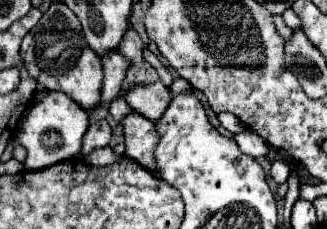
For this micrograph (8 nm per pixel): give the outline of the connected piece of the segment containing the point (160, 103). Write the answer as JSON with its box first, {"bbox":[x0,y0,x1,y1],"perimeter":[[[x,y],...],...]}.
{"bbox":[125,80,171,122],"perimeter":[[[159,80],[151,86],[131,88],[127,92],[125,100],[135,112],[143,114],[151,122],[157,122],[157,118],[161,118],[161,114],[165,114],[167,106],[171,102],[171,94],[169,94],[169,88]]]}

